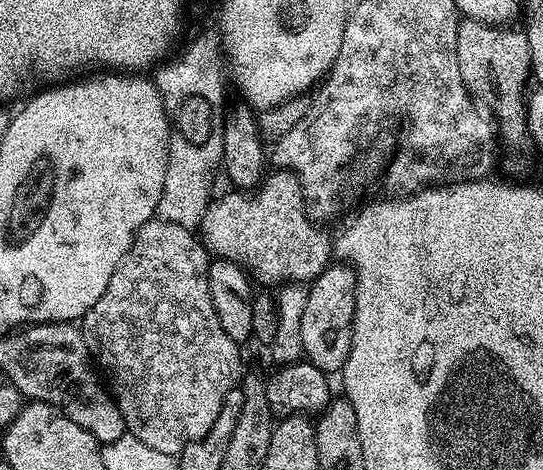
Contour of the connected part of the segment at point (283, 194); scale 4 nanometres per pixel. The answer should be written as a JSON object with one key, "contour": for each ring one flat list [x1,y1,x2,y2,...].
{"contour":[[275,170,264,179,261,187,258,190,252,191,248,194,243,190,227,190,220,200,212,199,207,205,205,214,199,222,197,229,198,235,203,241,203,247,207,249,208,253,212,257,228,260,234,264,240,264,243,267,243,271,248,273,252,281,263,283,263,286,271,286,267,284,275,284,274,286,281,286,286,282,310,282,318,278,318,276,327,269,327,265,332,263,333,260,333,240,329,235,326,236,317,225,311,221,312,213,309,211,308,205,305,203,305,197,303,195,303,187,299,184,299,177,295,176,291,172,286,170]]}

